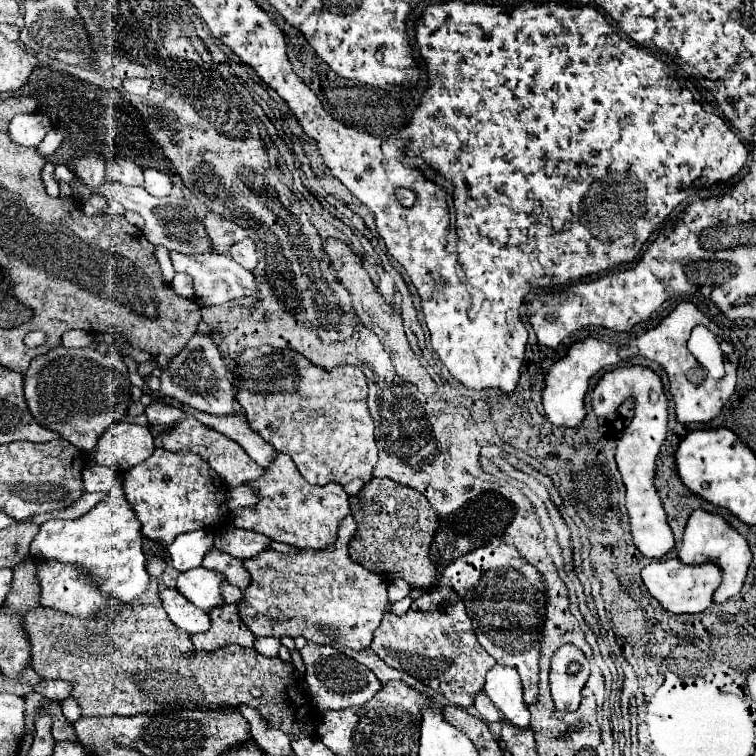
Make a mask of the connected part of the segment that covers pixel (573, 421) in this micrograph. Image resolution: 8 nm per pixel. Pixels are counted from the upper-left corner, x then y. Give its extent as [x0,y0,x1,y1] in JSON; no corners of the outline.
[542,336,616,428]

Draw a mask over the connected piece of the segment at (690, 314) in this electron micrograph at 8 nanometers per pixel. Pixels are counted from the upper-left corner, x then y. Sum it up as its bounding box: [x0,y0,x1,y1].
[636,302,738,422]

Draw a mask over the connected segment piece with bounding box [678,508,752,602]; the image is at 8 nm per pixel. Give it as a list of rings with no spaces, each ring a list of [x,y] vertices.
[[[698,508],[698,510],[694,510],[694,514],[690,514],[690,520],[688,520],[686,532],[684,532],[684,542],[682,542],[678,556],[686,564],[700,564],[700,562],[706,562],[706,558],[708,558],[722,566],[724,582],[722,582],[722,588],[718,588],[718,594],[714,594],[714,602],[726,602],[728,598],[740,594],[744,580],[746,580],[746,572],[752,562],[752,552],[750,552],[748,540],[732,524],[728,524],[724,516],[706,512],[702,508]]]

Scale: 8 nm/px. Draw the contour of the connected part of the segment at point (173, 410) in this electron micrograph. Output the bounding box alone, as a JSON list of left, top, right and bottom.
[146,400,182,424]

